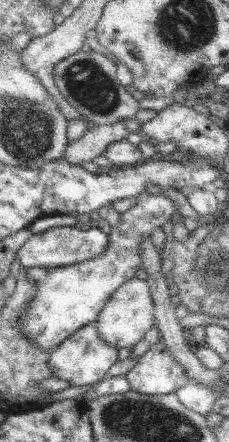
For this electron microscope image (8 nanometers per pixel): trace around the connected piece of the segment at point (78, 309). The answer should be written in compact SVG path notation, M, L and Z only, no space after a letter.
M141 192L134 206L119 212L119 224L107 233L107 248L101 254L73 265L55 268L27 268L27 280L35 284L35 295L20 316L21 332L42 351L50 352L77 329L97 320L109 296L125 281L133 279L139 266L139 243L155 227L176 220L175 203L167 195Z

